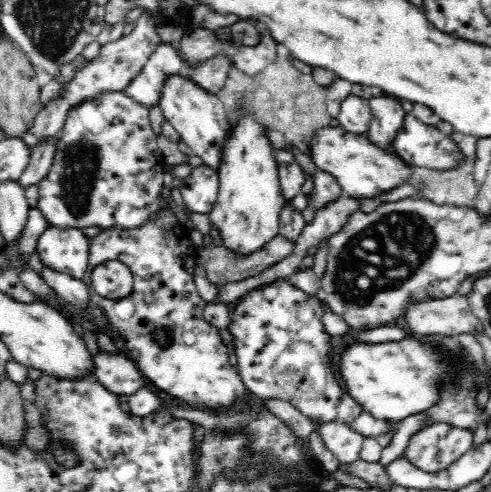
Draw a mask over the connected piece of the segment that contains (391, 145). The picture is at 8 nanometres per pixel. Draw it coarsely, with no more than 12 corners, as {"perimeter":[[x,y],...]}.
{"perimeter":[[377,92],[364,136],[394,156],[406,115],[400,101]]}

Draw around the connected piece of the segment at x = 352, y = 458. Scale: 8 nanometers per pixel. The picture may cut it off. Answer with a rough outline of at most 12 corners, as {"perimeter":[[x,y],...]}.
{"perimeter":[[347,420],[322,422],[326,449],[350,466],[361,460],[366,437]]}

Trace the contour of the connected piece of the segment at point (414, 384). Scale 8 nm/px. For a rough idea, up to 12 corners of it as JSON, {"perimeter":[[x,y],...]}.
{"perimeter":[[410,336],[354,344],[342,389],[391,423],[432,406],[448,367]]}

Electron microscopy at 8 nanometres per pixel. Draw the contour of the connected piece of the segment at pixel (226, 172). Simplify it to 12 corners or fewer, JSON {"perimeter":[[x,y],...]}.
{"perimeter":[[264,125],[225,142],[209,220],[234,255],[279,235],[285,207]]}

